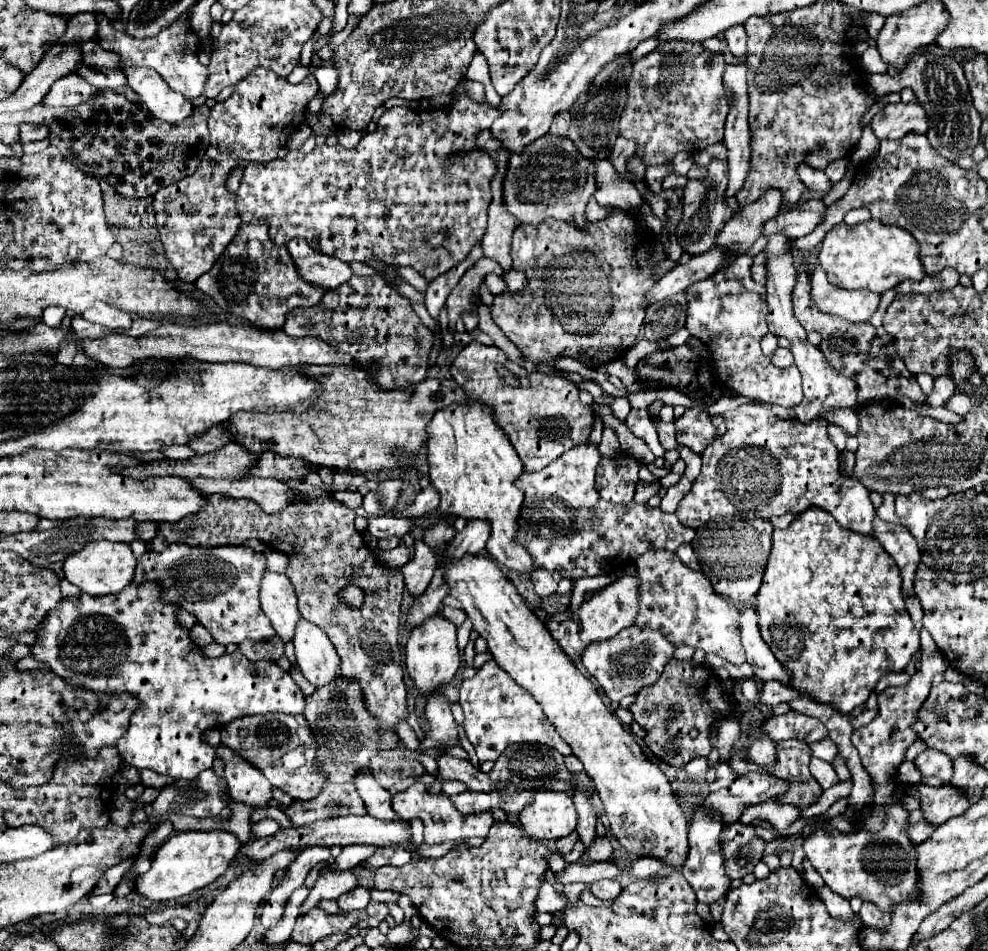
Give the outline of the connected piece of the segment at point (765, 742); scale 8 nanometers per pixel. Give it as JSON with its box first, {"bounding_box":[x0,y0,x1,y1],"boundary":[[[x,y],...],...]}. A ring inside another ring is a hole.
{"bounding_box":[749,736,775,768],"boundary":[[[761,736],[759,740],[755,740],[751,746],[749,746],[749,760],[753,760],[755,764],[759,766],[765,766],[769,768],[775,760],[775,742],[769,738],[769,736]]]}

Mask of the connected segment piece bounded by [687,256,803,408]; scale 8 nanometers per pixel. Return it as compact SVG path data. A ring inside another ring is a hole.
M739 256L727 268L719 270L703 282L695 282L687 288L687 330L691 336L705 342L711 352L711 364L715 366L715 380L731 396L745 396L783 408L795 408L803 400L801 374L796 365L775 368L761 352L761 338L769 332L766 316L768 305L766 288L751 280L749 256Z

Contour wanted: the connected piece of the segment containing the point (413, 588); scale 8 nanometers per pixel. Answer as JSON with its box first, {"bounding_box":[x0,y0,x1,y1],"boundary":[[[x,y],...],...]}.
{"bounding_box":[403,540,439,596],"boundary":[[[415,540],[415,556],[403,566],[405,586],[413,596],[419,596],[429,586],[435,566],[439,562],[439,556],[431,546],[427,546],[423,540]]]}

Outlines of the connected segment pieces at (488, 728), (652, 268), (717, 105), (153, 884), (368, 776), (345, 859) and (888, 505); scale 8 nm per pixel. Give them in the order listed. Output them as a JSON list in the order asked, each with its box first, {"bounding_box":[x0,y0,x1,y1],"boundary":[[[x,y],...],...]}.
[{"bounding_box":[459,660,571,762],"boundary":[[[495,660],[485,662],[473,678],[463,680],[459,704],[465,712],[465,736],[475,746],[477,758],[481,762],[497,760],[501,752],[513,744],[543,744],[555,748],[563,756],[571,754],[569,744],[557,734],[555,726],[551,726],[535,698],[527,690],[519,688]]]},{"bounding_box":[491,208,675,368],"boundary":[[[607,208],[613,214],[599,222],[589,222],[587,230],[577,230],[569,222],[547,218],[539,226],[519,226],[513,234],[513,268],[527,274],[529,286],[519,294],[495,296],[491,316],[503,334],[533,364],[555,364],[559,356],[571,356],[589,368],[619,360],[637,342],[645,318],[645,292],[675,266],[671,260],[651,264],[651,236],[643,222],[621,208]]]},{"bounding_box":[619,42,729,166],"boundary":[[[667,42],[667,46],[659,46],[635,62],[627,82],[629,100],[621,112],[619,130],[625,138],[637,142],[637,154],[645,158],[649,166],[669,164],[679,152],[693,156],[711,144],[723,142],[723,124],[729,112],[727,100],[723,98],[723,72],[723,56],[705,50],[699,42]]]},{"bounding_box":[135,832,241,900],"boundary":[[[177,832],[169,836],[155,852],[149,872],[137,876],[135,890],[147,900],[175,900],[217,880],[233,860],[241,842],[231,832]]]},{"bounding_box":[355,770,399,820],"boundary":[[[363,770],[363,774],[359,774],[359,778],[355,778],[355,786],[365,802],[367,814],[371,814],[373,818],[383,818],[383,820],[399,818],[391,810],[391,794],[375,782],[371,770]]]},{"bounding_box":[323,844,381,872],"boundary":[[[357,844],[357,846],[345,846],[341,850],[341,854],[335,858],[335,864],[327,866],[323,872],[327,870],[349,870],[353,866],[357,866],[361,860],[367,860],[369,856],[373,856],[381,846],[373,846],[373,844]]]},{"bounding_box":[877,494,901,524],"boundary":[[[883,494],[883,506],[877,510],[877,516],[885,522],[891,522],[891,524],[901,524],[897,514],[895,514],[895,504],[893,504],[895,496],[893,494]]]}]

